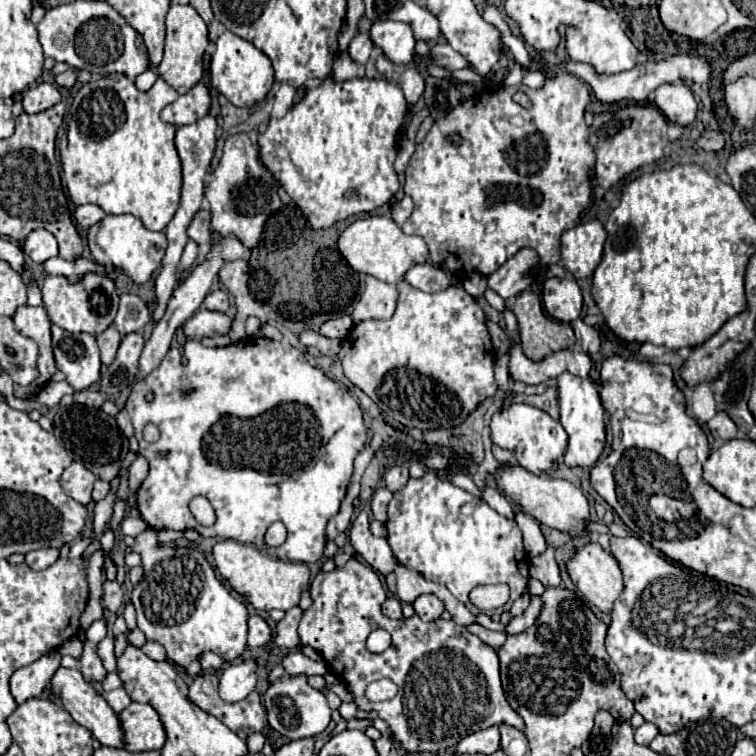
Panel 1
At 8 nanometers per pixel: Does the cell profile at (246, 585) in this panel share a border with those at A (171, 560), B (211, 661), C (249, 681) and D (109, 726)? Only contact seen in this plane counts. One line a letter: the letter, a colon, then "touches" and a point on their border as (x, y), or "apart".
A: touches (216, 572)
B: apart
C: apart
D: apart

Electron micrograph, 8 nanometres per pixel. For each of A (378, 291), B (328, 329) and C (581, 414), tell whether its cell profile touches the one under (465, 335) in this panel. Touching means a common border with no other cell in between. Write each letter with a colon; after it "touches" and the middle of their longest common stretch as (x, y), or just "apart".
A: touches (383, 318)
B: touches (349, 330)
C: apart

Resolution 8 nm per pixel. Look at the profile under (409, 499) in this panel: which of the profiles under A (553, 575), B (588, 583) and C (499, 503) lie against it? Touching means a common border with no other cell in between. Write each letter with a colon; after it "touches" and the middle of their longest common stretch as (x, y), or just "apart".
A: touches (528, 568)
B: apart
C: touches (494, 509)

